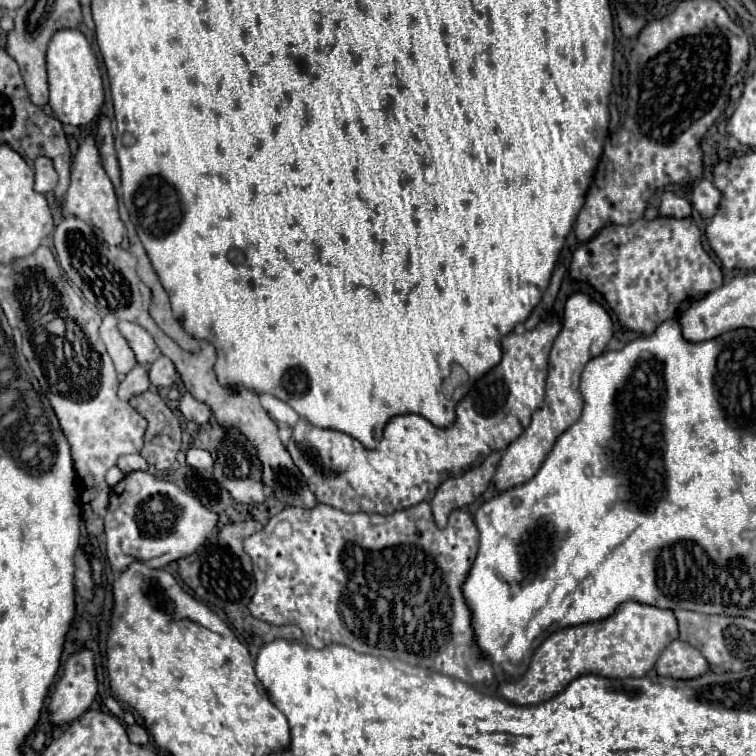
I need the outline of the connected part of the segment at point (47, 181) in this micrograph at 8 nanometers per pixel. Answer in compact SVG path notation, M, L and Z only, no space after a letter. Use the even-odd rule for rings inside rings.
M37 157L35 159L35 191L49 193L55 187L57 187L57 173L55 173L53 161L49 157Z

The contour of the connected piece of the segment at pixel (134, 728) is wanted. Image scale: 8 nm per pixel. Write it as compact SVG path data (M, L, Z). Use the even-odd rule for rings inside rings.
M139 723L127 725L127 733L129 733L131 743L137 743L137 745L147 745L147 743L149 743L149 733L147 733L145 727L141 727Z

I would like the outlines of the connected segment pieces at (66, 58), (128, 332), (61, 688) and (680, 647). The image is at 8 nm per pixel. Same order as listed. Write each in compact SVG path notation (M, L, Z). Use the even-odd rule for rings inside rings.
M61 29L49 41L47 49L47 75L49 75L49 107L53 117L69 125L87 125L93 121L105 101L105 89L97 57L90 43L77 29Z
M121 321L119 331L123 333L123 337L129 341L131 349L135 351L139 365L151 365L161 357L161 349L157 347L153 337L141 325L131 323L131 321Z
M79 649L67 659L63 677L51 695L51 721L63 725L83 715L97 695L97 685L95 653L91 649Z
M671 641L661 657L655 663L655 669L659 675L665 677L699 677L699 673L705 673L709 669L705 657L689 643L685 641Z

